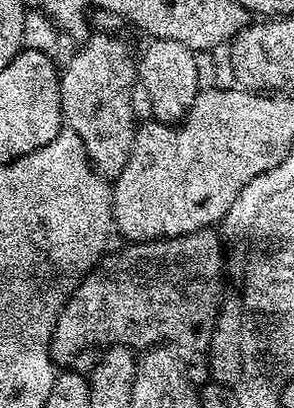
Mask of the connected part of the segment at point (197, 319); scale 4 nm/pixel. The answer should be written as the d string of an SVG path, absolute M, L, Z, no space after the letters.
M206 229L187 233L179 237L170 239L152 239L150 243L129 243L122 251L106 254L101 262L89 272L89 275L71 293L71 297L65 302L65 307L59 313L57 324L53 330L53 336L49 342L49 355L53 358L54 364L71 365L79 353L88 347L107 348L107 347L131 347L134 352L141 353L151 347L168 345L177 352L181 362L185 364L185 372L194 387L200 389L210 382L211 368L209 366L209 346L213 343L213 330L217 327L217 317L221 314L223 300L226 298L225 281L227 285L227 247L223 242L222 236L216 230Z

